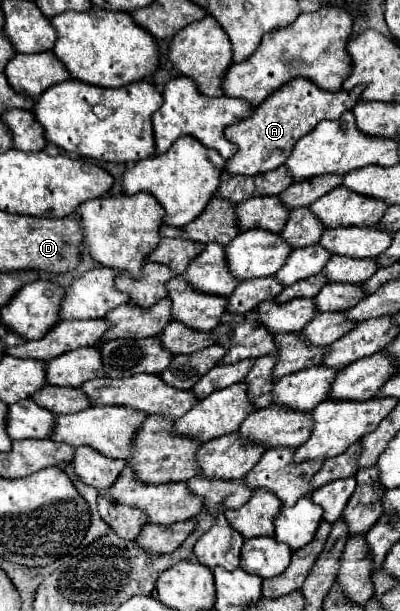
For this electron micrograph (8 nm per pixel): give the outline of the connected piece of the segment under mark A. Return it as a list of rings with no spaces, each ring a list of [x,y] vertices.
[[[304,77],[288,81],[284,87],[274,91],[260,107],[256,107],[256,111],[248,119],[230,125],[224,131],[226,139],[238,145],[238,153],[226,161],[226,171],[234,175],[258,175],[278,169],[286,163],[296,141],[310,133],[318,121],[340,119],[342,113],[352,111],[360,99],[360,91],[364,91],[364,87],[354,87],[352,91],[340,89],[330,93]]]

